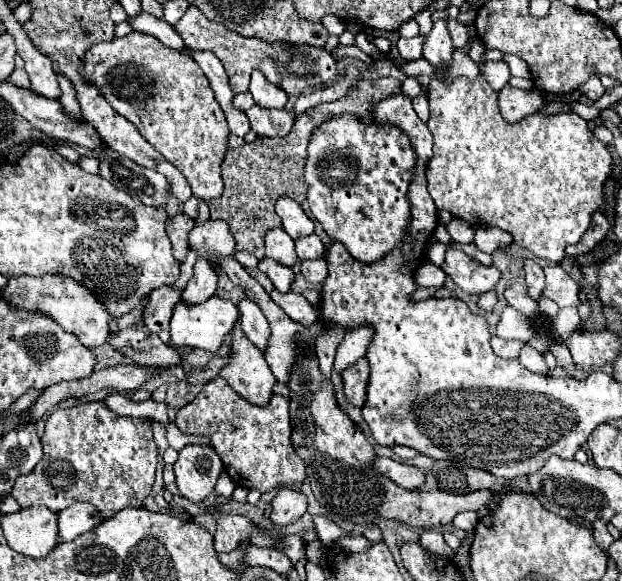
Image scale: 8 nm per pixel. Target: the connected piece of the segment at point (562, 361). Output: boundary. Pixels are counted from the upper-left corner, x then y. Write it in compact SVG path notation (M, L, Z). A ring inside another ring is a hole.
M552 343L549 350L556 358L557 366L564 368L569 376L574 377L574 379L586 379L590 375L588 371L576 369L571 354L565 344Z

